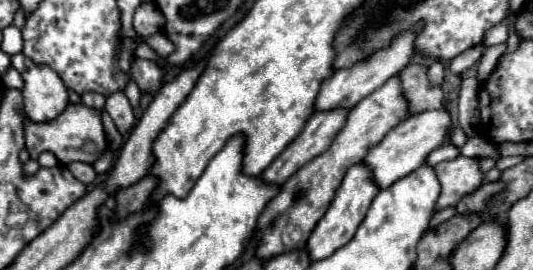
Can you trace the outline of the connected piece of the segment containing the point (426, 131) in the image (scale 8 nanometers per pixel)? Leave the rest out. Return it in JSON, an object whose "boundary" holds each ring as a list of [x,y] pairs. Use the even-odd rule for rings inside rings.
{"boundary":[[[445,109],[419,113],[415,117],[405,119],[397,127],[393,127],[377,145],[373,145],[369,149],[369,153],[365,155],[365,159],[361,163],[371,169],[373,181],[377,183],[377,187],[387,189],[395,181],[399,181],[405,175],[409,175],[411,171],[415,171],[415,167],[421,167],[425,163],[425,157],[443,143],[447,131],[449,131],[449,113]]]}

